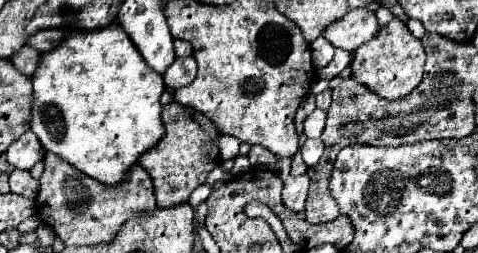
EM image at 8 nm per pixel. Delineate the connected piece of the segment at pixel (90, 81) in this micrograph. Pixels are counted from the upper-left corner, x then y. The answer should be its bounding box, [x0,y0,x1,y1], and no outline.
[30,25,164,185]

